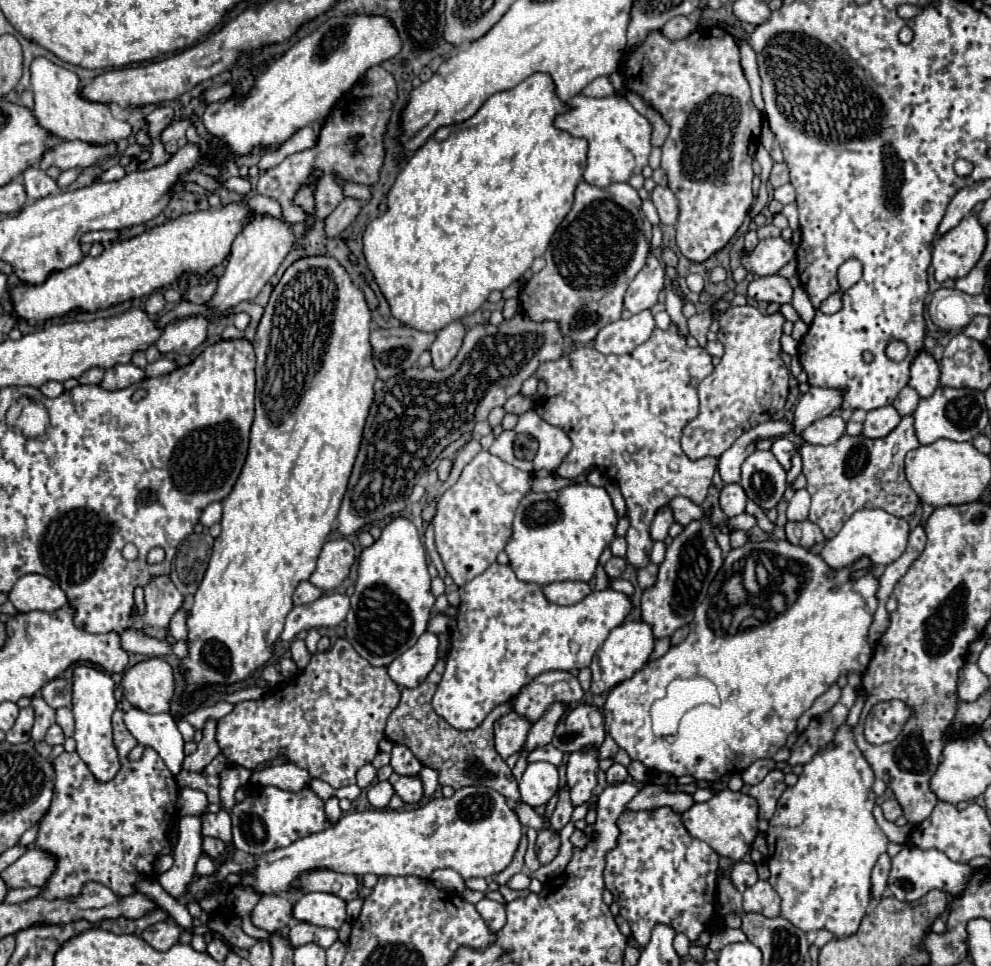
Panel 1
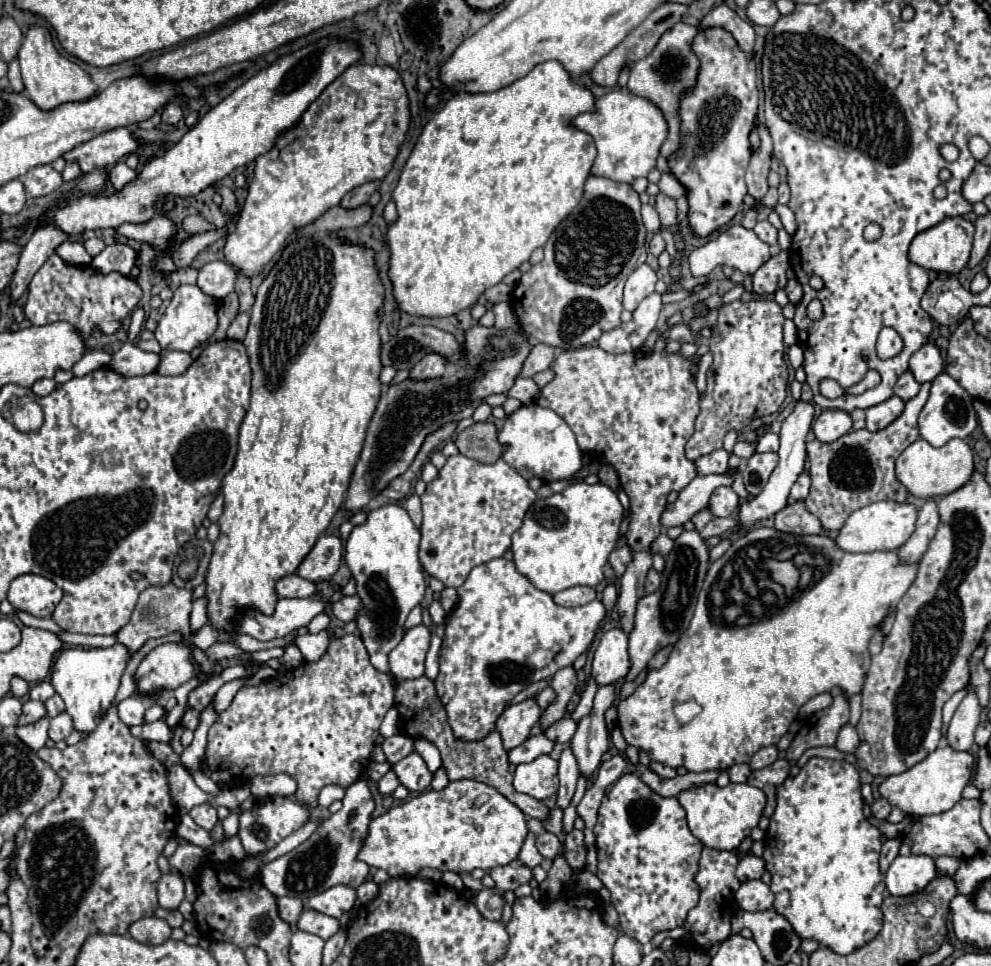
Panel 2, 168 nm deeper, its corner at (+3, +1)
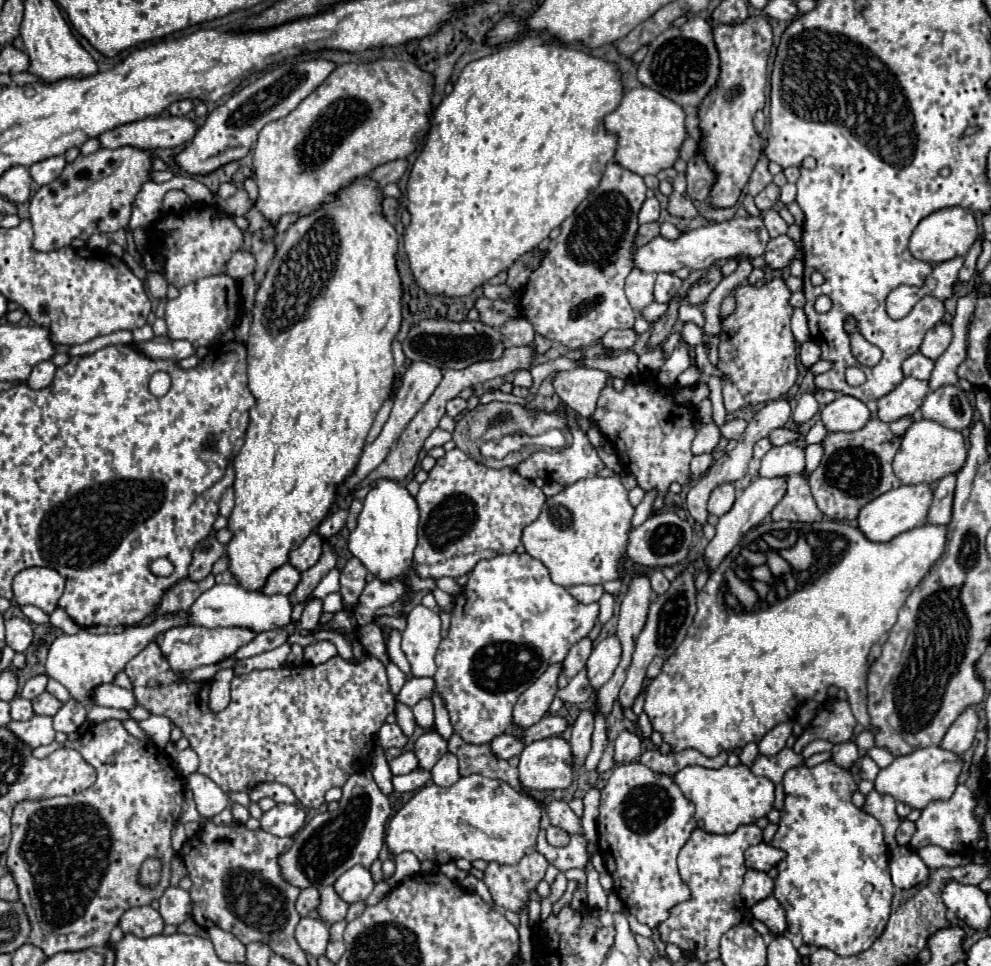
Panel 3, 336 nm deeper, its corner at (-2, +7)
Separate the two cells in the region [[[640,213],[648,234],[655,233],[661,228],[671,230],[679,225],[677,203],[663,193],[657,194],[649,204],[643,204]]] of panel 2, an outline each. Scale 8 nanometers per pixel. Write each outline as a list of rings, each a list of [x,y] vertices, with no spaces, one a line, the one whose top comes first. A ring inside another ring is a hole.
[[[659,193],[652,202],[660,218],[661,227],[671,230],[672,227],[679,225],[677,203],[673,198]]]
[[[653,202],[643,204],[640,209],[640,213],[643,225],[645,225],[646,232],[648,234],[655,233],[663,228],[661,227],[660,218],[657,210],[654,208]]]

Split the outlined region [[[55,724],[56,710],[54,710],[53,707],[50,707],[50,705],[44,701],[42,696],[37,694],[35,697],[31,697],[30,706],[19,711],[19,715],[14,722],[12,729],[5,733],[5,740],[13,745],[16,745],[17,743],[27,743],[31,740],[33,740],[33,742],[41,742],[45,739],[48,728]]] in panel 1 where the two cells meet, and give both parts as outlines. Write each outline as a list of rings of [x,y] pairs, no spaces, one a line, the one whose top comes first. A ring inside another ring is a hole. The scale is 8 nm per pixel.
[[[39,694],[31,697],[30,706],[32,706],[35,714],[34,724],[31,730],[31,740],[33,742],[41,742],[45,739],[48,728],[56,724],[56,710],[50,707]]]
[[[32,706],[19,711],[19,715],[10,731],[5,733],[5,740],[16,745],[31,741],[31,730],[34,724],[35,714]]]

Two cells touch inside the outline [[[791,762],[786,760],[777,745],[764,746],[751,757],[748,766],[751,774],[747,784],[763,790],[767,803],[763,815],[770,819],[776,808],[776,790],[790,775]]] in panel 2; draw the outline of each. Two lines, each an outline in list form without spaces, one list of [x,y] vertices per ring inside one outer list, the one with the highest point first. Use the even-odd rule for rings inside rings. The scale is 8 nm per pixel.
[[[777,745],[764,746],[751,757],[748,766],[751,770],[759,770],[770,766],[775,760],[779,759],[780,756],[782,756],[782,753],[778,751]]]
[[[784,755],[775,760],[773,764],[759,770],[752,770],[747,784],[763,790],[767,796],[767,803],[763,815],[770,819],[776,808],[776,790],[790,775],[791,762]]]

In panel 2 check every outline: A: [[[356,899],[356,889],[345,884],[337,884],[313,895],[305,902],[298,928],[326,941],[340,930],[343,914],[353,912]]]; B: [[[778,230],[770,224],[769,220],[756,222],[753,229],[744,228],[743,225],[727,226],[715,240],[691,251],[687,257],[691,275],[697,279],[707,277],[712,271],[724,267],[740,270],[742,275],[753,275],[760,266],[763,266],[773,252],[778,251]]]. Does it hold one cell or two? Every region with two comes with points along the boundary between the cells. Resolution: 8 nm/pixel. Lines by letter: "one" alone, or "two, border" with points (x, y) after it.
A: two, border (305, 907), (308, 906), (339, 919)
B: two, border (752, 229), (763, 241), (772, 252)

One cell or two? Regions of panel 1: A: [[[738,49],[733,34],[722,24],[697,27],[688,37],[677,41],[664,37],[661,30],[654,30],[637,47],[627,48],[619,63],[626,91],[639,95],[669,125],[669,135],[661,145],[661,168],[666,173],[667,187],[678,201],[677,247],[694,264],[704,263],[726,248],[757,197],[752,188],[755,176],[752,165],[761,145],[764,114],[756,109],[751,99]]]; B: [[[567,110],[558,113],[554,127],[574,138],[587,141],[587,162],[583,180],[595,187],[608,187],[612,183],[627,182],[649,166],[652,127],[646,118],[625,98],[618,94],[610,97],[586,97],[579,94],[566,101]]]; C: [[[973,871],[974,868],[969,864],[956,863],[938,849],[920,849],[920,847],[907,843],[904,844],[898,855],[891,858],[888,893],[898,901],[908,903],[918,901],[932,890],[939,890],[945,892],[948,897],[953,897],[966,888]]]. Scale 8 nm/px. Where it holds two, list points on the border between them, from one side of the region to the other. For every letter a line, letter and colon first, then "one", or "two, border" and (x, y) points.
A: one
B: one
C: one

